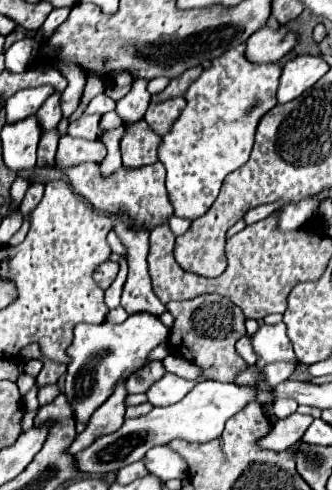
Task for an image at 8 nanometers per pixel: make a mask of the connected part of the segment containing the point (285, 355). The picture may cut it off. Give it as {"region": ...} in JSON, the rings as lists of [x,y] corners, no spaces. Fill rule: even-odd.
{"region":[[[281,321],[277,325],[259,325],[257,333],[249,337],[251,347],[257,353],[257,367],[265,367],[275,361],[295,361],[291,341],[287,337],[287,325]]]}

